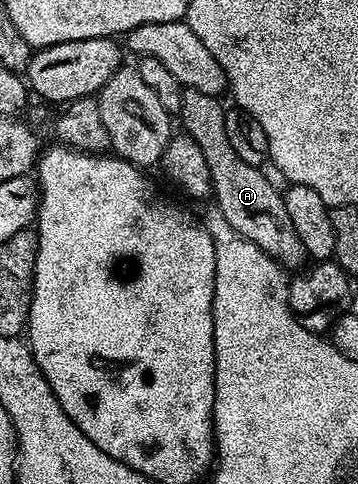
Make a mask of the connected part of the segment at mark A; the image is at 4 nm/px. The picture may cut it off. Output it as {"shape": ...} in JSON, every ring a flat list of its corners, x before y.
{"shape":[[189,90,182,95,179,113,179,119,185,123,184,131,199,146,199,150,203,150,203,158,209,167,211,196,217,199,214,200,215,206,235,231,255,242,255,246,262,248,272,260,289,270,300,269,307,257,303,242,299,242,299,234,295,234,295,226,291,226,285,197,278,185,267,182,264,171,258,165,243,162,243,158,235,154,231,141,227,139,226,105,221,102,211,94]]}

